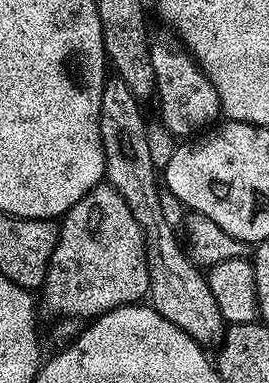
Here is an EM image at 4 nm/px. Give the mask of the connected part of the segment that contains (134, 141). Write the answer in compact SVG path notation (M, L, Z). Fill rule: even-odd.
M108 76L107 80L103 83L103 93L101 94L101 143L103 144L103 150L105 151L105 181L112 189L119 192L121 199L125 199L125 203L129 207L129 211L133 211L133 219L137 219L137 223L143 229L143 238L145 239L145 247L147 248L147 266L149 267L149 287L151 288L151 292L149 294L149 304L151 308L156 309L156 311L161 315L165 315L165 319L169 319L169 323L173 323L177 327L181 327L181 331L185 331L185 335L192 337L199 345L204 347L210 347L210 345L218 346L223 340L225 322L217 305L217 300L213 297L213 293L210 290L210 285L207 282L204 270L200 268L200 266L194 265L190 257L187 256L187 250L181 244L180 234L177 232L175 227L169 226L168 221L164 220L164 213L160 210L161 195L159 192L161 190L161 181L157 176L157 169L155 173L155 157L151 154L151 141L147 138L147 121L143 118L143 109L139 105L142 105L140 98L134 97L134 95L131 94L129 87L125 87L125 83L119 76Z

